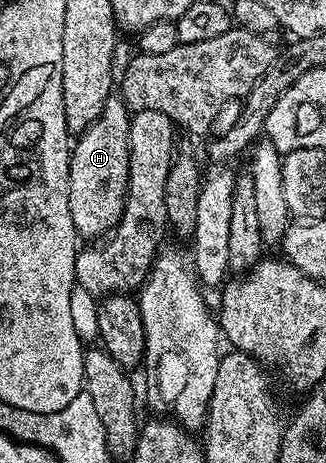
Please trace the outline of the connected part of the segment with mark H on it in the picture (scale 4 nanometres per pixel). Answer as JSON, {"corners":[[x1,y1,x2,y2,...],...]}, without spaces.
{"corners":[[112,94,108,98,104,110,100,110,100,114,96,118,96,122,92,122,92,126,88,126,83,132,77,133,76,139,73,141,70,150,70,169,68,170,68,210,72,210,72,226,77,230,79,237,98,236,94,238,102,238,113,232,114,228,120,222,122,212,126,209,126,191,128,190,128,166,130,165,130,118,131,113,128,111,125,102,118,94]]}

